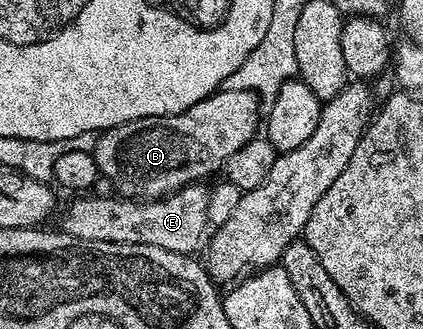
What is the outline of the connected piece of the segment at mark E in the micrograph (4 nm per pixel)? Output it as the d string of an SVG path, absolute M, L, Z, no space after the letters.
M202 183L186 185L179 193L170 193L155 201L123 199L118 195L97 195L87 201L74 201L62 217L61 228L81 241L151 245L164 247L164 251L193 254L194 248L203 244L208 233L206 220L210 217L210 193L206 187Z

